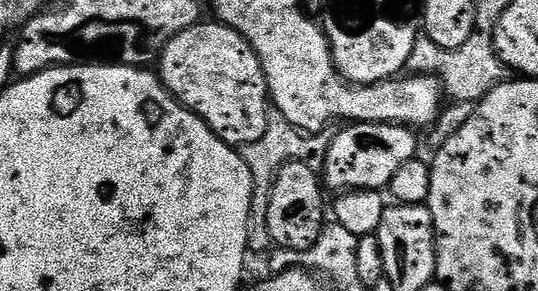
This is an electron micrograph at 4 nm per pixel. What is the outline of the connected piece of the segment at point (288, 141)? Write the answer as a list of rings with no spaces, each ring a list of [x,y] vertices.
[[[276,109],[270,110],[268,115],[267,131],[257,142],[249,143],[240,148],[241,156],[252,175],[252,203],[251,215],[248,218],[248,247],[249,251],[264,254],[270,250],[272,243],[270,233],[267,230],[267,207],[270,205],[270,191],[273,188],[274,178],[278,169],[283,164],[290,162],[307,163],[309,168],[315,172],[322,172],[326,163],[327,149],[333,140],[334,130],[325,128],[314,133],[304,133],[289,121]]]

